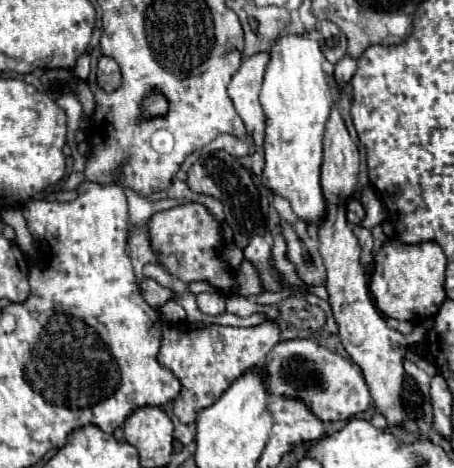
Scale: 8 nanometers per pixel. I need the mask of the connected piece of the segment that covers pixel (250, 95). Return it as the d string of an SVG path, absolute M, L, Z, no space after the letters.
M261 52L241 62L241 68L231 78L227 86L227 94L235 104L237 114L245 122L247 132L253 136L255 144L261 148L265 138L265 118L259 104L259 90L263 82L263 74L269 62L269 54Z

